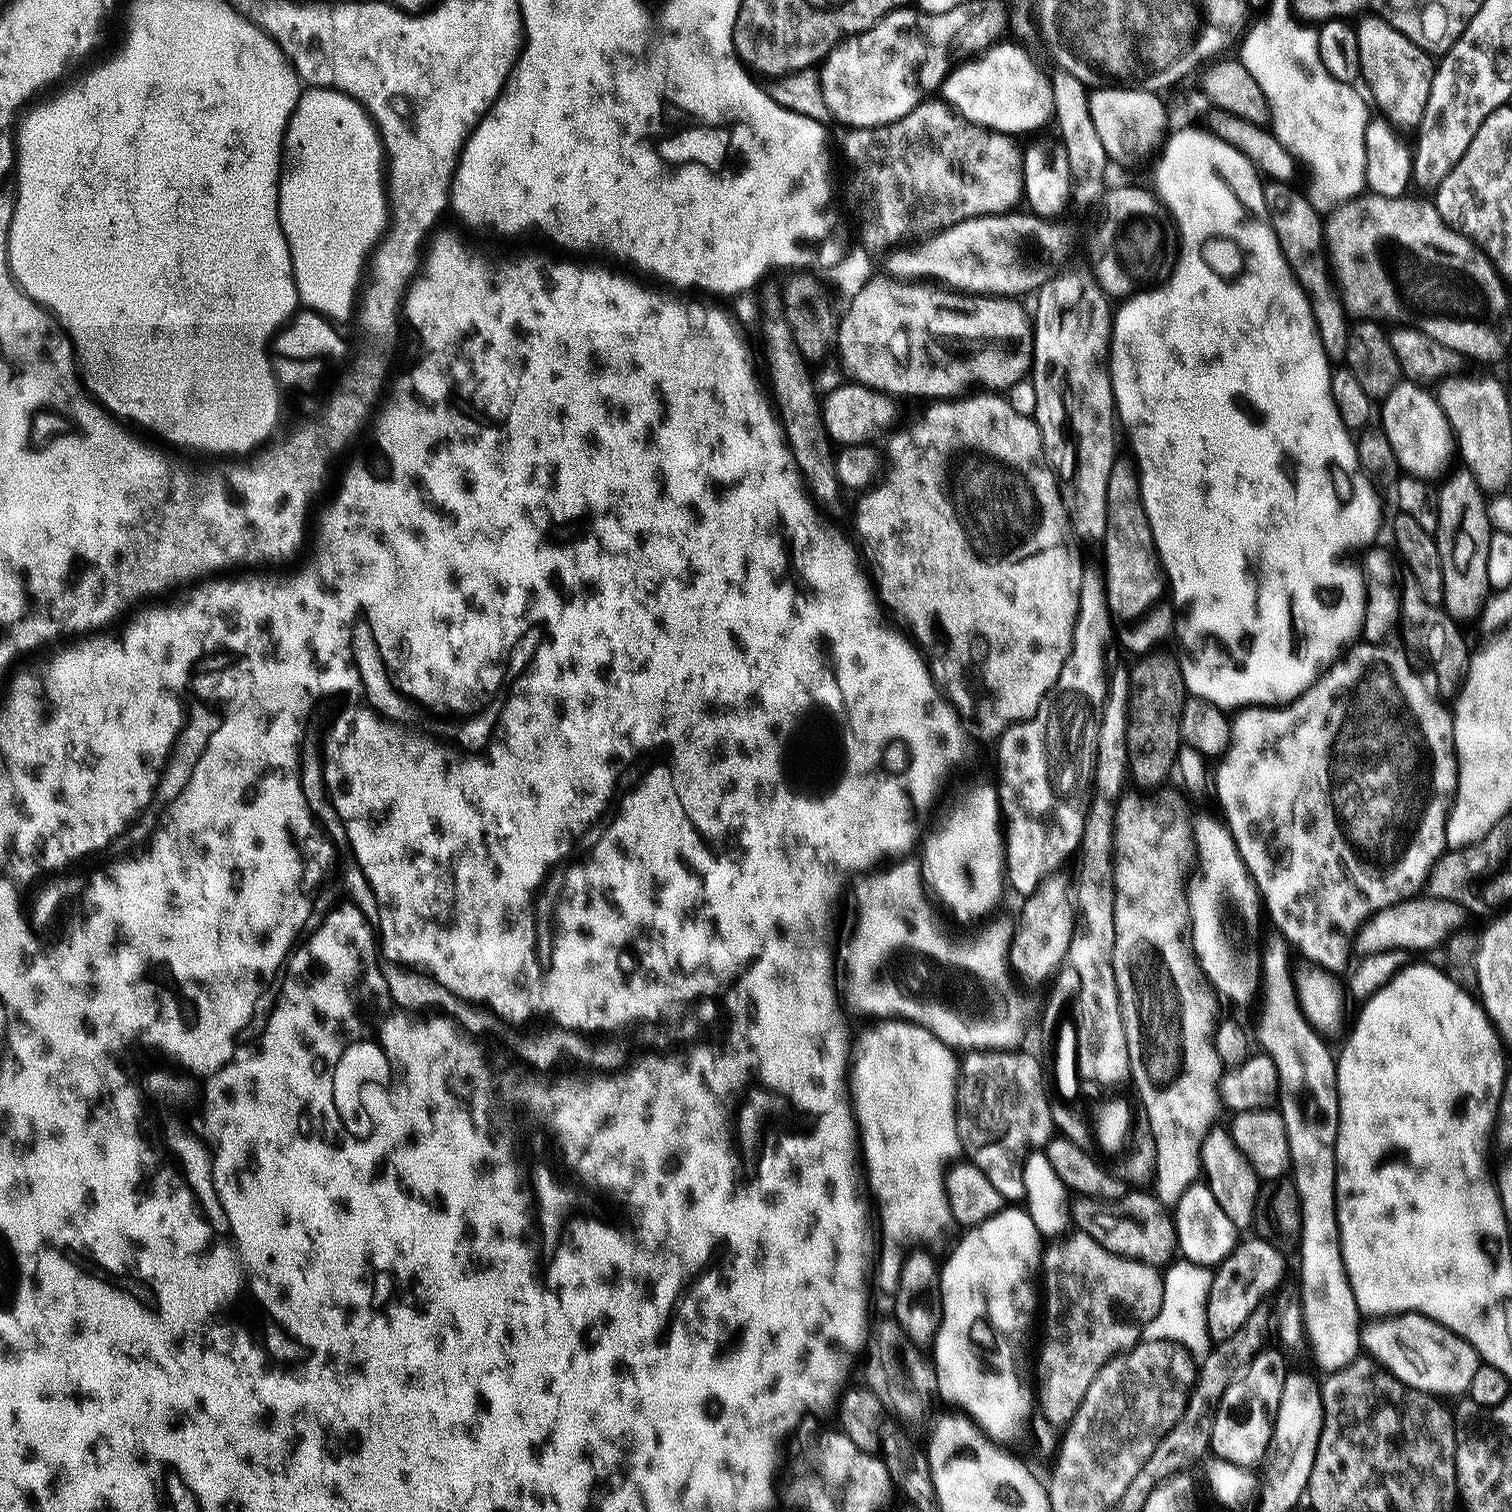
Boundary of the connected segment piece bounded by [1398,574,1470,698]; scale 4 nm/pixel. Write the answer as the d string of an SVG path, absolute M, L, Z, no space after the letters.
M1409 574L1399 577L1398 595L1400 597L1398 632L1404 635L1403 643L1413 644L1414 647L1424 651L1425 658L1432 663L1432 672L1436 675L1435 687L1439 695L1444 698L1448 698L1448 695L1451 697L1463 679L1470 655L1470 648L1464 645L1464 638L1458 630L1457 621L1453 620L1443 607L1436 607L1426 602L1422 591L1418 588L1418 583Z

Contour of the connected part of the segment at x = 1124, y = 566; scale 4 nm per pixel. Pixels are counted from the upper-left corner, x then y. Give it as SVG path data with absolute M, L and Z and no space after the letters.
M1128 458L1116 459L1110 470L1110 482L1106 482L1106 534L1102 547L1102 579L1109 613L1117 621L1142 619L1163 596L1165 599L1166 577L1160 567L1160 555L1156 553L1146 510L1142 506L1136 467Z

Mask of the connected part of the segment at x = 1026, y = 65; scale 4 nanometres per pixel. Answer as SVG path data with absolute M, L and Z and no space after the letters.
M1011 42L1012 44L1000 43L993 43L979 54L965 59L968 61L965 64L958 65L957 68L955 65L944 77L938 92L944 103L962 119L968 120L978 127L988 128L991 132L1007 133L1016 138L1019 137L1019 132L1032 132L1039 124L1044 124L1047 120L1049 123L1053 119L1054 96L1049 77L1043 76L1036 69L1035 62L1028 57L1028 52L1024 49L1027 47L1016 42Z

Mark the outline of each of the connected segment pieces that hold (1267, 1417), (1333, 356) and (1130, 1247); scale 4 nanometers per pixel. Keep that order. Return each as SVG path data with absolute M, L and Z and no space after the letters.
M1268 1346L1256 1353L1248 1367L1230 1382L1230 1386L1226 1386L1212 1413L1212 1431L1209 1434L1211 1455L1240 1468L1255 1469L1263 1461L1272 1437L1272 1421L1282 1398L1286 1375L1285 1357L1273 1348Z
M1268 180L1263 187L1268 207L1266 217L1268 225L1274 230L1278 238L1278 246L1286 262L1291 266L1297 282L1308 295L1318 338L1322 338L1322 346L1326 350L1329 361L1343 361L1346 354L1350 317L1344 308L1340 290L1336 286L1330 267L1328 249L1324 243L1324 220L1322 216L1319 216L1321 213L1317 205L1309 197L1308 201L1298 189L1292 188L1296 186L1291 183L1283 180Z
M1144 1190L1125 1191L1116 1200L1076 1196L1070 1204L1071 1223L1114 1254L1153 1266L1167 1265L1178 1252L1176 1225L1151 1191L1140 1191Z

